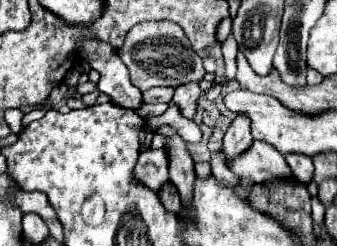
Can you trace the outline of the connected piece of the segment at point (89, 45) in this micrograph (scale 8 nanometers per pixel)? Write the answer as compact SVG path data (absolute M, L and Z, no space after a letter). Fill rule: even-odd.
M83 41L81 59L101 73L101 93L107 93L113 103L139 109L143 105L141 91L131 85L125 63L117 57L117 51L103 41Z

